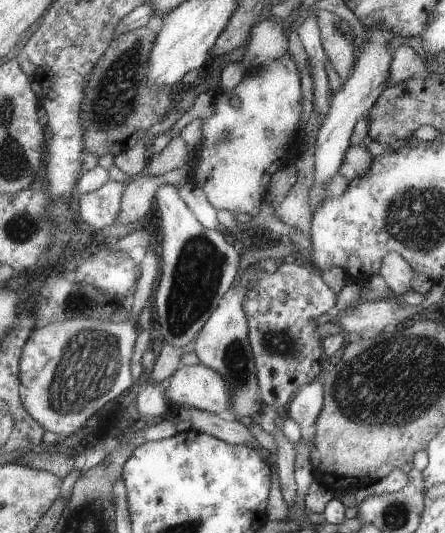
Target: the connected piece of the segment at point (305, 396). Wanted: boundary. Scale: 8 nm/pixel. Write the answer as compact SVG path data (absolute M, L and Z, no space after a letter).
M321 379L310 381L298 390L288 407L288 418L292 418L299 430L306 433L312 429L323 408L323 383Z

